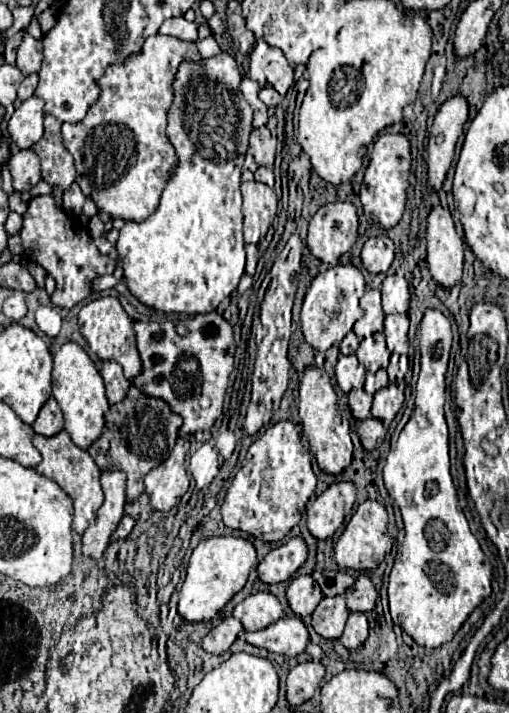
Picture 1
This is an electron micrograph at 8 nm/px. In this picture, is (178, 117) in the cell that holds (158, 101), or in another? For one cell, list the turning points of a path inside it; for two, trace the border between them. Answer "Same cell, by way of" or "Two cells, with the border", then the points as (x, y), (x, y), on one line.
Two cells, with the border (172, 172), (176, 162), (175, 149), (171, 146), (166, 135), (167, 114), (173, 103), (171, 84), (174, 82), (179, 64), (184, 59), (195, 61)

